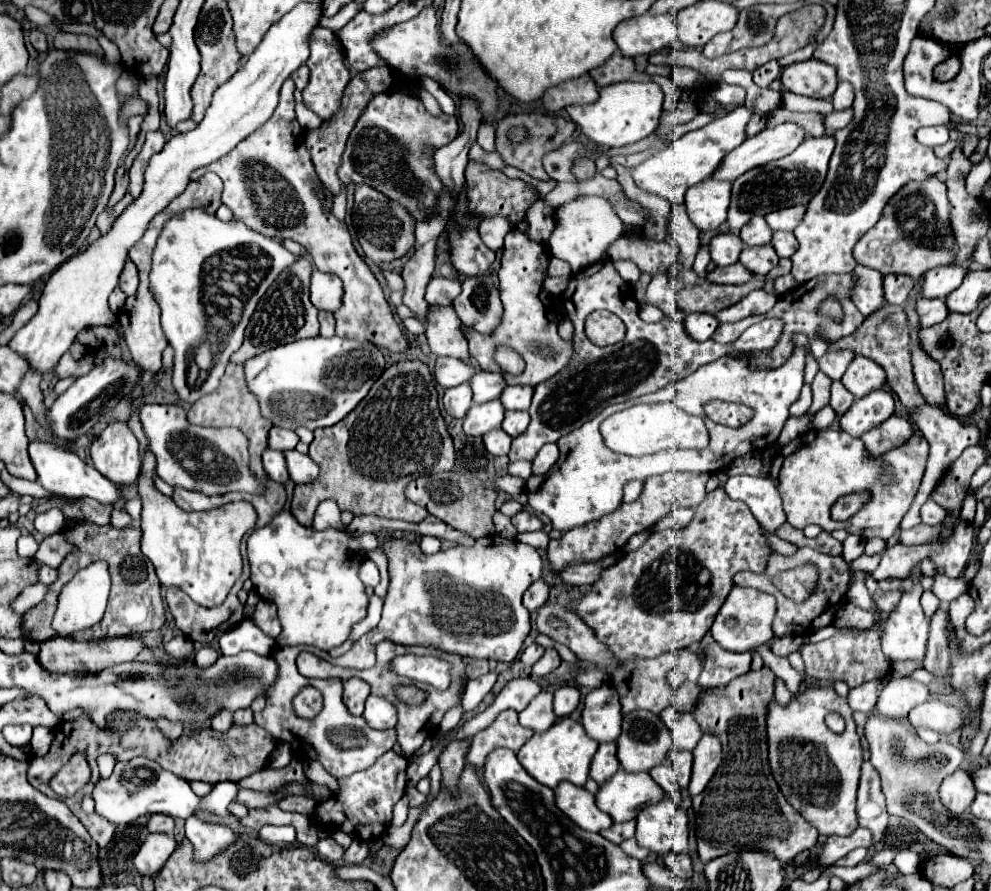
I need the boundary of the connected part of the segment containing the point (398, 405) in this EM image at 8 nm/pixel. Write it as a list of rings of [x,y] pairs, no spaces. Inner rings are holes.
[[[400,361],[396,365],[390,365],[384,375],[374,383],[372,391],[360,401],[360,405],[356,407],[356,411],[352,411],[352,415],[348,415],[346,419],[342,419],[340,423],[332,425],[332,427],[326,427],[326,429],[316,429],[314,431],[314,441],[310,443],[310,453],[308,453],[318,465],[320,465],[320,475],[314,483],[310,485],[296,485],[294,489],[294,497],[292,497],[292,515],[296,517],[296,521],[304,527],[310,527],[310,519],[316,511],[316,505],[324,499],[334,499],[338,503],[338,507],[342,511],[350,511],[354,517],[358,515],[378,515],[378,517],[386,517],[386,519],[402,519],[402,521],[408,521],[408,523],[420,523],[420,519],[424,519],[428,515],[426,509],[420,509],[418,505],[406,501],[404,497],[404,487],[412,481],[412,479],[418,479],[420,475],[428,475],[428,473],[438,473],[438,471],[452,471],[454,467],[454,445],[452,445],[452,437],[446,429],[446,423],[440,415],[440,409],[438,409],[438,393],[436,393],[436,383],[434,379],[430,381],[430,369],[428,365],[424,365],[422,361]]]

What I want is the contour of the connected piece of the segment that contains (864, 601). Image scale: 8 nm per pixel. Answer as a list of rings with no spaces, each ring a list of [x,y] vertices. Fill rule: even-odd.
[[[856,573],[854,585],[848,593],[848,601],[854,603],[854,605],[864,605],[864,609],[868,609],[868,611],[876,611],[876,605],[874,605],[872,597],[870,597],[866,585],[864,585],[864,573]]]

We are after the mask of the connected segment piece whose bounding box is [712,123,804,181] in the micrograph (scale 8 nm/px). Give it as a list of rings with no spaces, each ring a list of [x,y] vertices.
[[[796,123],[766,127],[730,151],[714,171],[714,181],[734,181],[746,171],[792,153],[804,141],[804,131]]]

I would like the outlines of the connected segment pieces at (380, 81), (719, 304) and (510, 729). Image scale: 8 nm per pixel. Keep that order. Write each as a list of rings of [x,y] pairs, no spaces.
[[[374,67],[374,69],[362,71],[362,73],[356,73],[356,75],[350,79],[350,83],[348,83],[348,87],[346,87],[346,91],[344,91],[344,99],[342,99],[342,105],[340,105],[338,113],[332,115],[330,121],[324,121],[324,123],[320,125],[320,129],[310,131],[310,133],[306,135],[304,145],[306,145],[306,149],[308,149],[310,157],[312,157],[312,163],[314,163],[314,167],[316,167],[316,175],[318,175],[320,181],[330,189],[330,193],[332,193],[334,197],[340,195],[340,193],[344,193],[344,189],[346,189],[344,183],[342,183],[340,177],[338,177],[338,167],[340,167],[340,163],[342,163],[342,155],[344,155],[344,149],[346,149],[346,141],[348,141],[348,137],[350,137],[354,125],[356,125],[356,121],[360,119],[360,115],[364,113],[366,105],[372,101],[372,97],[374,97],[376,93],[386,93],[386,91],[390,89],[392,81],[394,81],[394,75],[392,75],[392,71],[390,71],[388,67]]]
[[[684,269],[690,275],[682,279],[682,289],[678,295],[682,295],[682,309],[692,313],[718,313],[724,307],[730,307],[738,303],[742,297],[746,297],[750,291],[760,289],[764,285],[762,275],[754,275],[750,283],[746,285],[716,285],[710,283],[706,277],[696,275],[692,269]]]
[[[512,709],[502,711],[494,723],[486,729],[482,729],[480,733],[476,733],[472,737],[472,747],[468,753],[468,761],[474,767],[482,767],[486,757],[498,749],[498,747],[506,747],[512,749],[514,753],[518,753],[518,749],[532,737],[534,733],[530,729],[524,729],[518,723],[518,713]]]

